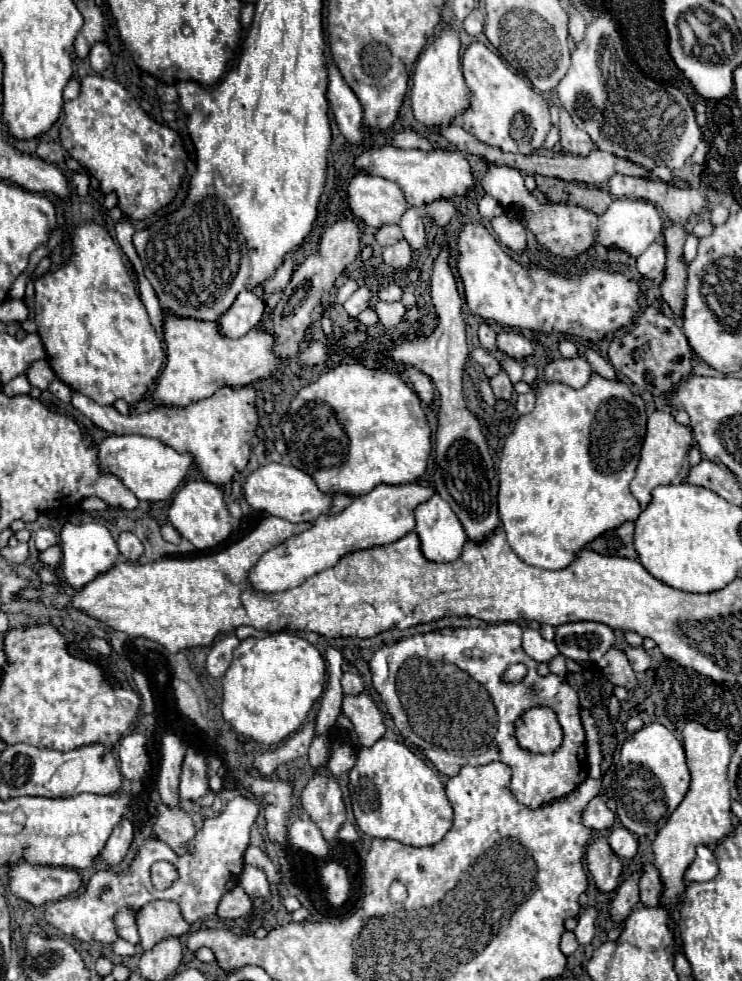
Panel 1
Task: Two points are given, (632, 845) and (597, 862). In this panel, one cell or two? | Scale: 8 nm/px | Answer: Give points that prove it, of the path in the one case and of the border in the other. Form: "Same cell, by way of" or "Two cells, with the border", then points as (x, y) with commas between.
Two cells, with the border (606, 834), (608, 842), (612, 847), (612, 850), (614, 850), (614, 852), (621, 859)

